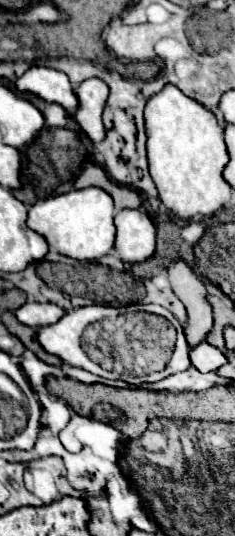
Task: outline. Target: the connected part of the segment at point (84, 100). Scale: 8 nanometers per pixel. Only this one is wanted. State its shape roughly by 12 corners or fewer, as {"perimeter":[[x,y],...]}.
{"perimeter":[[100,79],[80,83],[74,119],[92,141],[106,135],[102,111],[108,99]]}

